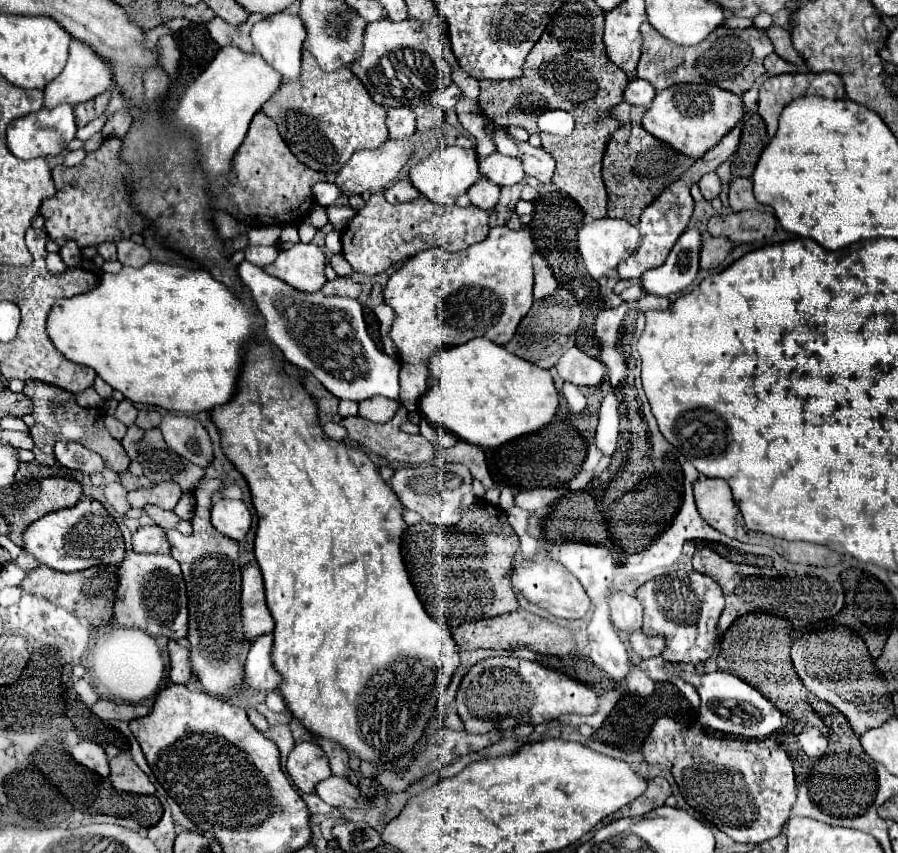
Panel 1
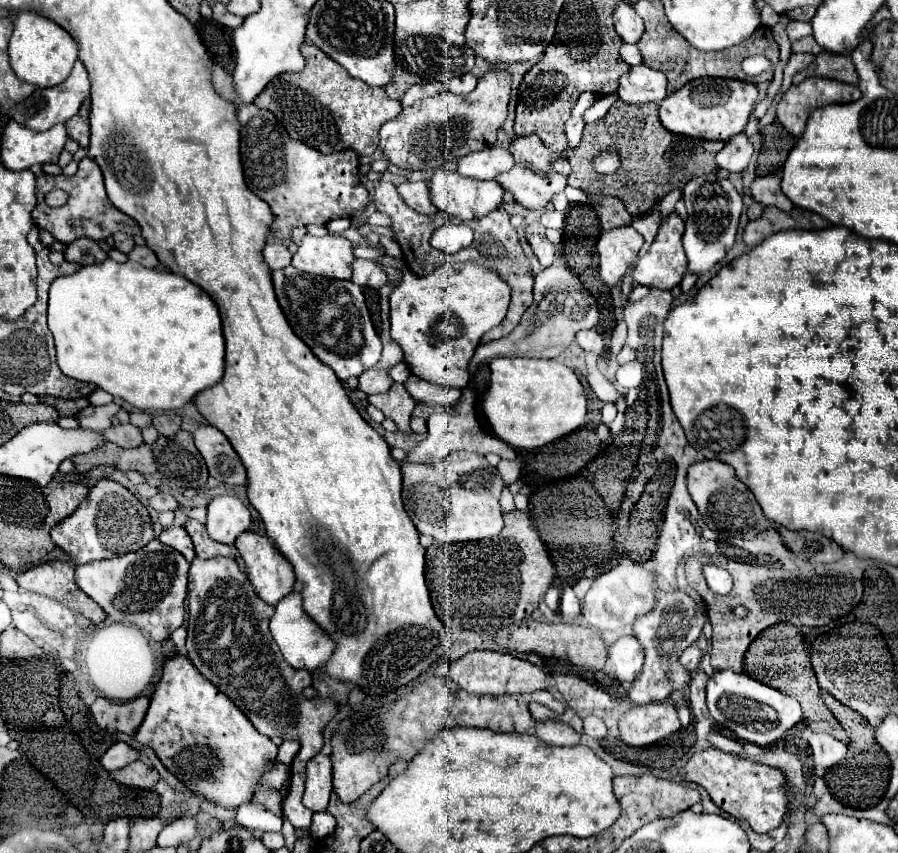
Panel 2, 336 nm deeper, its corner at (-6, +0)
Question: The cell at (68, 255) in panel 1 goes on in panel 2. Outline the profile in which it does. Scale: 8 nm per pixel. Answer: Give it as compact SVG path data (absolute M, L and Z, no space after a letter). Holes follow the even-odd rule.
M76 239L68 245L64 257L66 257L66 261L74 261L74 263L80 263L80 265L94 265L94 263L102 263L108 255L100 249L98 241Z

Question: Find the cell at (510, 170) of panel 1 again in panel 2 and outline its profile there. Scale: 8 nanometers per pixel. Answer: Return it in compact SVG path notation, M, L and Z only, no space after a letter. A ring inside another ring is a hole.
M486 147L484 151L474 151L458 163L458 173L474 179L496 179L514 167L514 157L508 149Z

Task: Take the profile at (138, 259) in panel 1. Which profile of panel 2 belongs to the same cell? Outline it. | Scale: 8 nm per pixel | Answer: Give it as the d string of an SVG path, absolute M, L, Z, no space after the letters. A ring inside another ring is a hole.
M134 247L128 253L128 259L144 265L144 267L158 267L158 257L150 251L150 247Z

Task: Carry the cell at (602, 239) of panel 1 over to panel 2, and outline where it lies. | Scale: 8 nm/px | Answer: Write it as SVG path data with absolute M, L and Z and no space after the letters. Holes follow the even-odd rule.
M634 227L610 229L598 237L598 243L596 243L596 251L600 259L598 273L608 287L614 287L616 283L620 283L620 279L624 277L632 261L638 257L642 243L644 239Z

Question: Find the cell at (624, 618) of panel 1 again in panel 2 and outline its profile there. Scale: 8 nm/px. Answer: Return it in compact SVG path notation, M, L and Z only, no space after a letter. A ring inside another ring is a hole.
M624 635L608 647L608 661L605 667L607 675L622 681L632 681L642 671L644 649L636 637Z

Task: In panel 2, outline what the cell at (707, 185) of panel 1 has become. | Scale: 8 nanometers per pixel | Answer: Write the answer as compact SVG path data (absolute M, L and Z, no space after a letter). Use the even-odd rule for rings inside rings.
M736 135L734 139L730 139L716 155L716 163L720 169L726 169L728 173L742 173L746 169L746 165L750 163L752 157L752 143L748 141L748 137Z

